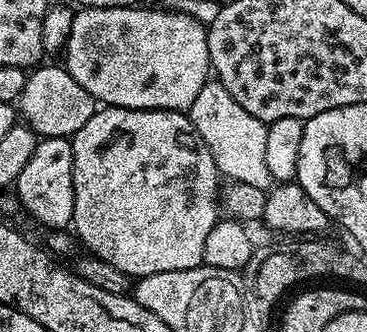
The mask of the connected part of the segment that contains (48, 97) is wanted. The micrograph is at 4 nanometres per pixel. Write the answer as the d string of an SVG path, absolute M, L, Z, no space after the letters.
M38 65L27 74L26 84L20 93L16 107L20 112L20 119L27 127L34 130L34 134L42 139L70 139L80 129L84 129L84 125L89 121L96 110L96 101L92 97L92 93L88 93L88 89L84 89L84 85L80 85L66 72L65 66L46 67L47 65Z

